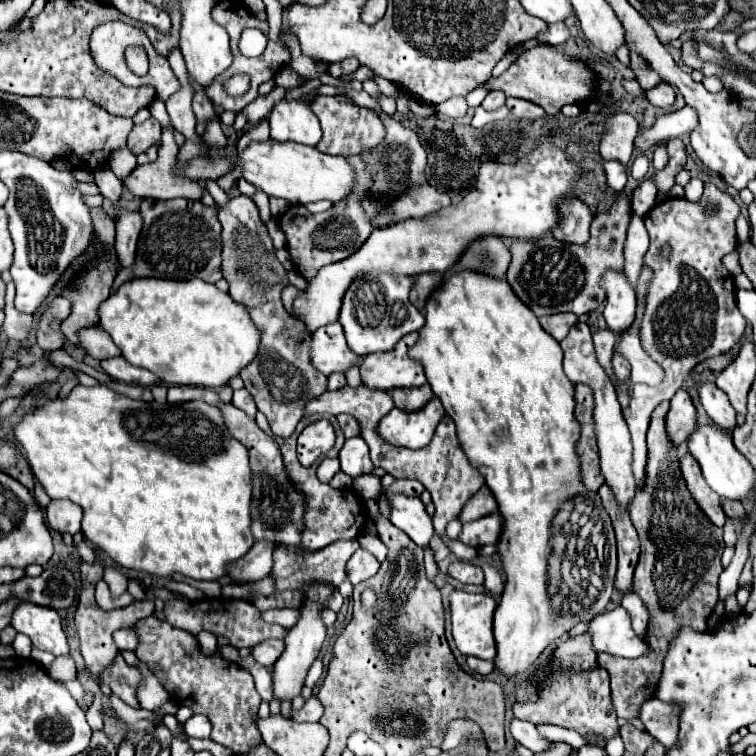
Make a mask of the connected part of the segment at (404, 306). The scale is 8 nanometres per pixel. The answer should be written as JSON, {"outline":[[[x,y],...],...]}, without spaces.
{"outline":[[[379,271],[359,275],[349,285],[339,311],[339,323],[345,329],[349,349],[357,355],[389,351],[405,333],[419,331],[425,325],[425,317],[409,301],[411,285],[413,277],[409,275],[389,275]]]}

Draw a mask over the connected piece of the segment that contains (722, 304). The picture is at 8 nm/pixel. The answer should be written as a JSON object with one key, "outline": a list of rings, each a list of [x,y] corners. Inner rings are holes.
{"outline":[[[713,183],[705,187],[699,205],[687,199],[665,199],[659,201],[645,217],[645,227],[651,237],[651,247],[645,255],[645,265],[653,269],[653,279],[647,291],[647,305],[641,321],[641,345],[653,361],[665,369],[665,379],[657,387],[633,385],[633,397],[623,417],[631,431],[633,443],[633,477],[641,485],[645,477],[645,433],[653,409],[669,401],[683,385],[685,377],[701,361],[727,353],[743,335],[747,321],[741,317],[735,303],[733,275],[723,267],[721,259],[737,249],[735,219],[739,217],[739,205],[731,195],[719,191]],[[705,203],[717,203],[719,213],[707,217],[703,213]],[[663,245],[671,247],[667,259],[661,257]]]}

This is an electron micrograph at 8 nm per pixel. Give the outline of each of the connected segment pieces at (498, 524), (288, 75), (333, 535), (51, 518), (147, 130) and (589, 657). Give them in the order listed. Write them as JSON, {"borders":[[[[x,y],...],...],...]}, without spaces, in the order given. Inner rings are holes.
{"borders":[[[[489,513],[485,517],[479,517],[477,521],[465,523],[459,541],[471,547],[483,547],[483,545],[495,545],[499,535],[501,535],[503,519],[499,513]]],[[[285,67],[283,71],[279,71],[279,73],[275,75],[275,83],[277,83],[277,85],[283,85],[283,87],[287,87],[287,89],[297,87],[297,85],[299,85],[299,79],[301,79],[301,75],[295,73],[291,67]]],[[[313,414],[308,417],[304,417],[297,425],[295,433],[289,437],[289,439],[283,439],[283,437],[275,437],[275,441],[279,443],[281,447],[281,453],[283,453],[283,465],[287,469],[287,475],[291,479],[291,483],[303,493],[303,501],[305,501],[305,527],[303,527],[303,533],[301,533],[301,543],[311,549],[311,551],[317,551],[317,549],[323,549],[327,547],[329,543],[333,541],[339,541],[339,539],[357,539],[363,529],[365,529],[365,523],[367,523],[367,509],[365,509],[365,501],[351,489],[333,489],[331,485],[325,485],[317,479],[315,475],[315,469],[318,468],[320,463],[323,461],[322,458],[336,458],[338,457],[339,451],[343,447],[345,437],[339,429],[339,424],[335,415],[331,414]],[[319,417],[329,419],[334,427],[336,441],[332,449],[326,454],[316,460],[316,463],[311,467],[303,467],[300,464],[297,455],[295,455],[295,441],[297,441],[297,435],[303,431],[303,429],[314,421],[319,420]]],[[[51,499],[47,505],[47,521],[55,531],[75,535],[81,529],[81,507],[69,499]]],[[[147,119],[141,125],[135,125],[127,139],[127,147],[135,155],[145,153],[149,147],[159,145],[159,143],[161,143],[161,125],[155,119]]],[[[583,633],[579,637],[559,643],[553,649],[553,657],[561,665],[561,669],[589,671],[589,669],[597,667],[597,653],[593,653],[593,647],[589,645],[589,633]]]]}

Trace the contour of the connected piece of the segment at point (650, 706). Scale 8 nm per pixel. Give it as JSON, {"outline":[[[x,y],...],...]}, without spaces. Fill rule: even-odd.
{"outline":[[[651,697],[645,707],[641,707],[641,721],[645,723],[645,729],[663,743],[665,749],[671,749],[677,743],[679,733],[679,715],[681,705],[665,703],[657,697]]]}

